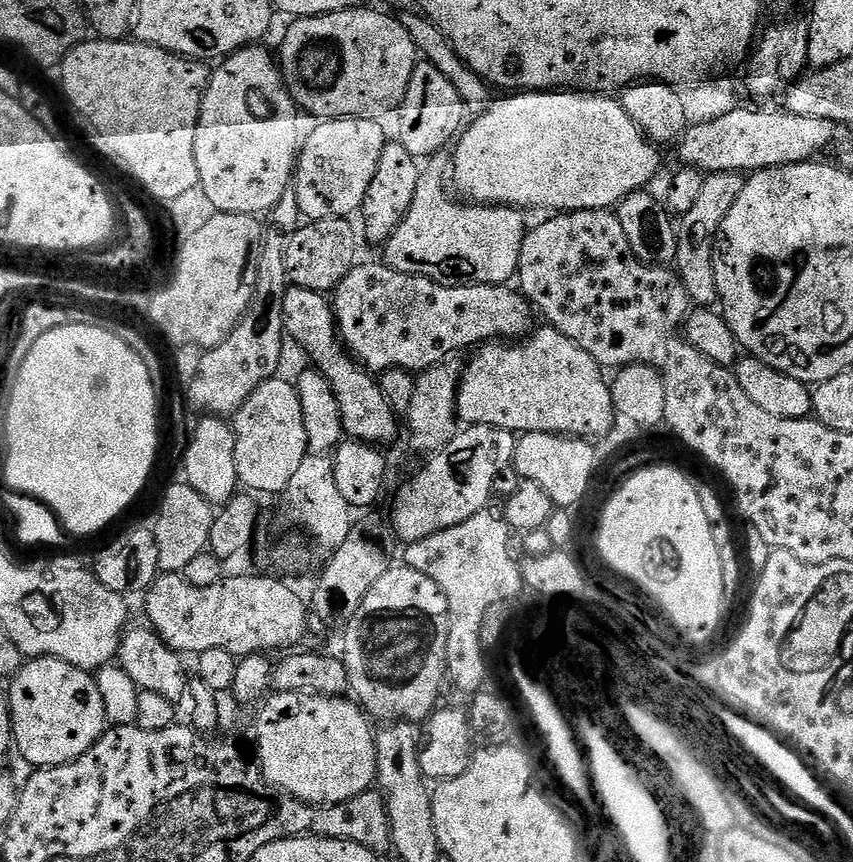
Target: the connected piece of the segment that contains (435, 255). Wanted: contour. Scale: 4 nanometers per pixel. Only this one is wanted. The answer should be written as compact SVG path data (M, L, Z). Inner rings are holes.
M425 171L418 182L418 190L414 190L414 202L410 202L410 210L406 218L394 230L388 243L383 245L383 259L388 267L402 274L430 278L439 284L457 288L459 284L503 284L520 271L520 255L524 235L530 230L530 224L524 221L525 213L518 208L507 206L489 206L451 200L444 189L444 180L436 172Z

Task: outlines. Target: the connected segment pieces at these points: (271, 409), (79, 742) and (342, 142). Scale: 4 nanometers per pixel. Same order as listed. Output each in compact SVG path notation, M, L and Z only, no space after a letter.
M280 379L262 382L234 417L234 462L238 466L240 484L248 487L245 489L252 494L282 493L309 454L306 422L302 422L302 402L298 402L296 385L291 379Z
M38 656L29 659L18 670L18 674L11 677L10 687L8 688L8 709L12 712L12 738L14 741L15 751L20 751L20 756L28 764L33 764L33 769L53 768L54 766L62 766L77 760L82 754L86 754L86 750L90 750L90 746L94 746L98 742L98 738L102 738L102 734L109 727L106 716L106 707L103 706L103 698L101 691L96 685L96 677L93 673L84 672L78 666L70 666L70 662L66 662L62 658L54 658L53 656Z
M345 116L342 120L317 123L312 133L305 135L298 153L294 173L294 191L301 217L309 221L326 218L348 218L364 206L366 190L374 182L374 170L384 153L386 137L379 119L362 120Z

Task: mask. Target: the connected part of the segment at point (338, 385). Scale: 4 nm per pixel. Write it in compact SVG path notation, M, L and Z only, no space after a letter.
M289 285L283 299L283 324L285 335L310 355L313 367L327 378L338 398L345 435L377 446L390 443L398 434L398 414L386 400L379 381L344 347L331 301L323 293Z

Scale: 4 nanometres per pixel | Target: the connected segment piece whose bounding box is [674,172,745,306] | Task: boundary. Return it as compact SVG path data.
M714 172L705 175L704 185L690 214L679 217L676 230L678 250L674 271L679 276L682 286L686 286L686 294L693 305L712 306L717 303L714 278L716 236L720 233L726 214L730 214L730 206L738 202L738 194L742 194L744 181L743 175L734 172Z

